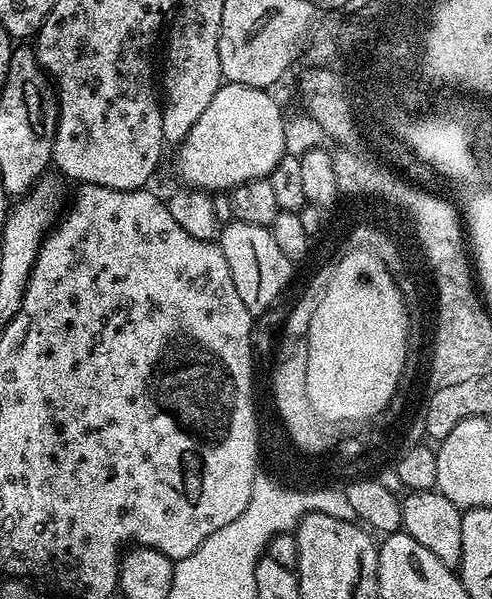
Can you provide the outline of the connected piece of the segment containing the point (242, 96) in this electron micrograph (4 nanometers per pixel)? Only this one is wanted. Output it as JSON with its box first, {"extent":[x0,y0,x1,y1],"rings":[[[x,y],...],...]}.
{"extent":[174,83,286,191],"rings":[[[223,83],[216,91],[212,103],[204,110],[204,115],[196,119],[192,131],[177,146],[174,157],[174,169],[183,186],[205,191],[229,191],[240,183],[257,177],[269,177],[272,167],[280,163],[286,154],[284,143],[284,110],[270,98],[264,89],[253,89],[247,85]]]}

